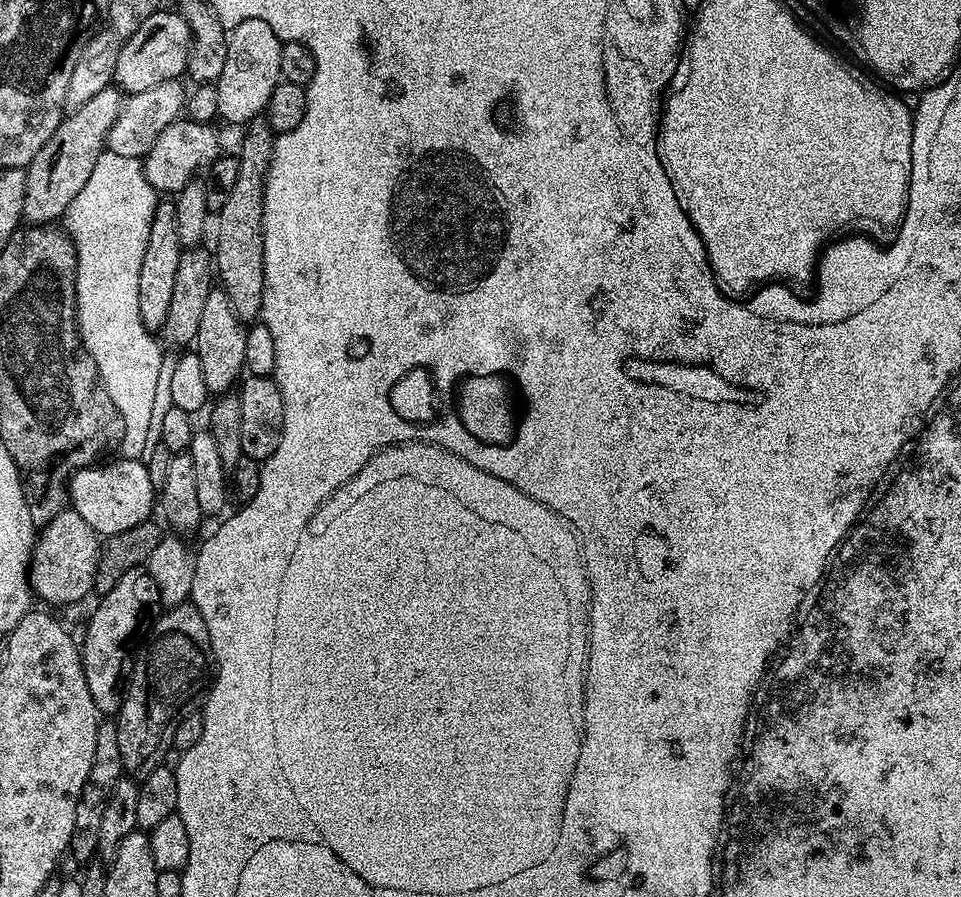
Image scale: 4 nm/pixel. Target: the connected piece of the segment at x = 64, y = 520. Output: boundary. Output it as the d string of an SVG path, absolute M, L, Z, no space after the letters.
M71 506L56 515L48 524L39 529L36 543L32 549L32 562L28 565L28 583L37 597L48 604L76 604L87 592L93 591L96 583L96 567L100 557L101 537Z

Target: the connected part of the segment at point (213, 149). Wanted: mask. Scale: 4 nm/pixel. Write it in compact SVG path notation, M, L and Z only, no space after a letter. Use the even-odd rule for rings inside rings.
M181 118L166 126L162 134L158 134L154 146L150 146L150 150L142 158L145 181L157 194L179 194L222 155L220 136L214 128L211 123L199 124L197 121Z

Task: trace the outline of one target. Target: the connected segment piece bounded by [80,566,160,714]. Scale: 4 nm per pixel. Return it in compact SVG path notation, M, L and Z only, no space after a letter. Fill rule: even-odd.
M141 566L134 570L126 570L114 590L99 597L96 609L88 620L88 629L82 636L82 647L80 657L86 674L86 686L90 686L90 698L94 698L97 713L112 712L119 713L124 701L124 689L128 686L128 678L132 670L134 659L134 644L132 639L140 628L140 615L147 610L151 604L160 604L158 594L158 582L150 578L147 567Z

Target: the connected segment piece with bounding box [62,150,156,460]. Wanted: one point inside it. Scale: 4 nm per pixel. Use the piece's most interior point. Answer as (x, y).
(108, 236)

